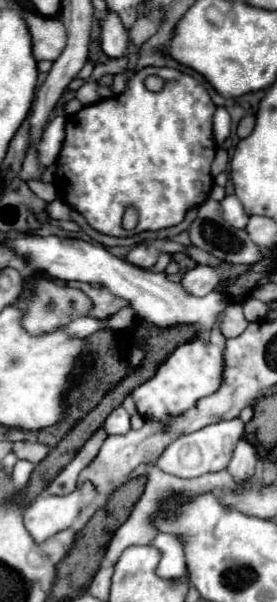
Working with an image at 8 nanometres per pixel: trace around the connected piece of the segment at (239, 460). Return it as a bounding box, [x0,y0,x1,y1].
[227,435,257,483]

